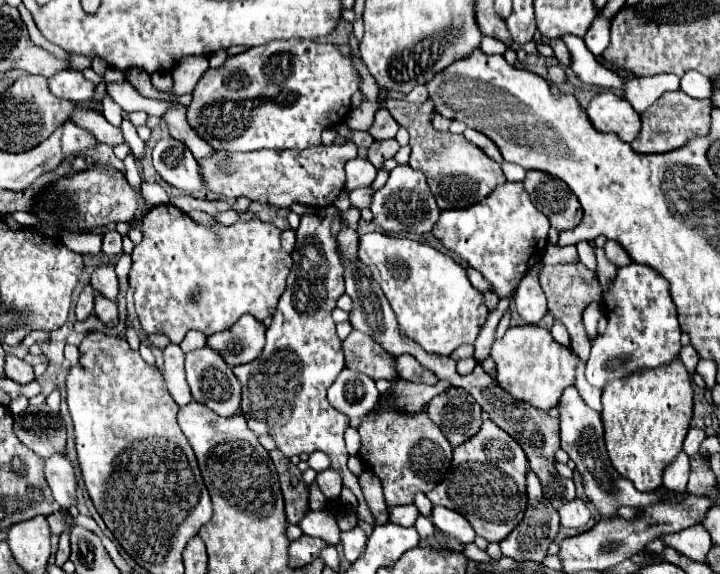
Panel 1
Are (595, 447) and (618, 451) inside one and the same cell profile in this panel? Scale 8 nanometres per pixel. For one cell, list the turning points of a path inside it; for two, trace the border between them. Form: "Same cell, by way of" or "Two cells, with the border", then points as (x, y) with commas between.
Two cells, with the border (601, 413), (605, 446), (615, 470), (618, 470), (625, 478), (628, 478), (635, 485), (635, 488), (639, 489), (639, 492), (655, 491)

